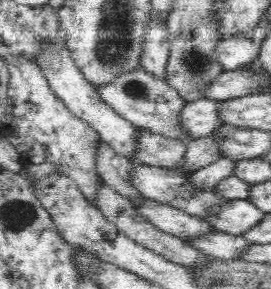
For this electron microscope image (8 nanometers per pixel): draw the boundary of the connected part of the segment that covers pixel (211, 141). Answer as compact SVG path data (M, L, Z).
M221 132L210 133L197 139L187 142L188 152L185 158L185 166L178 168L183 173L192 174L199 168L208 166L223 157L221 141L224 139Z

